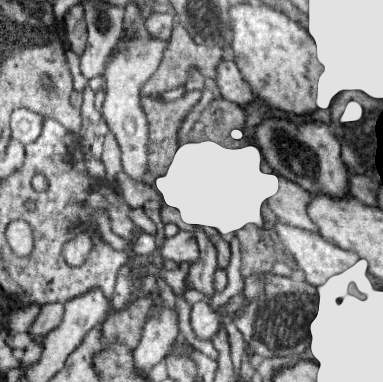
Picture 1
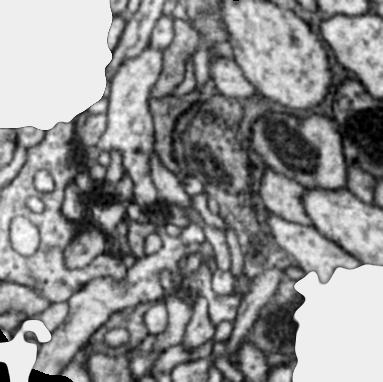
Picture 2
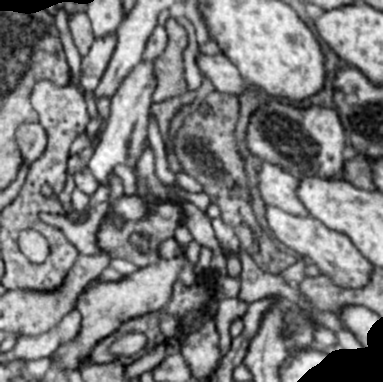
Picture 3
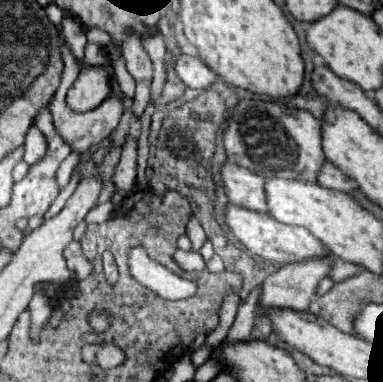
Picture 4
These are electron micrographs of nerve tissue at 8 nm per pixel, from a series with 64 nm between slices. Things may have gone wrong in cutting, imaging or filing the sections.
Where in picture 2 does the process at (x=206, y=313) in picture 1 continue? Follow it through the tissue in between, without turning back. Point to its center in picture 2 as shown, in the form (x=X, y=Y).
(x=200, y=331)

